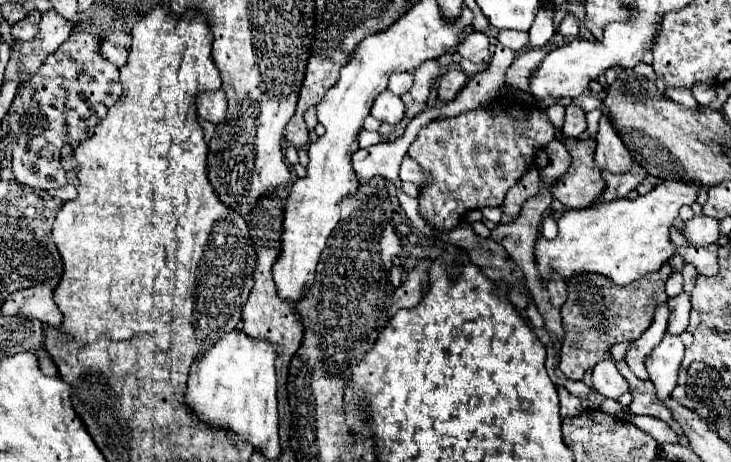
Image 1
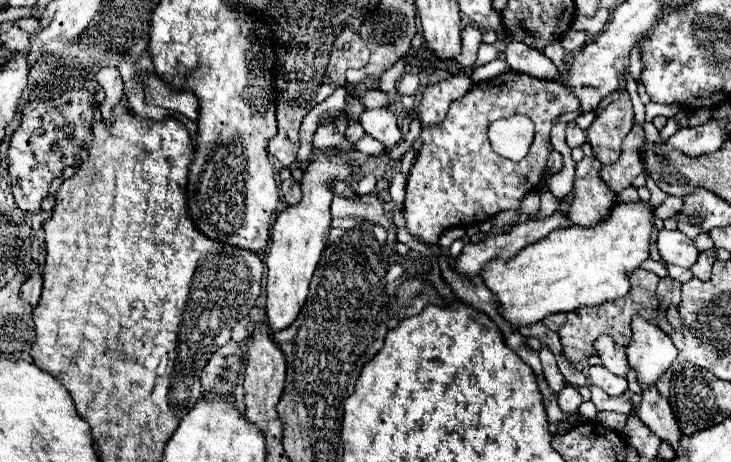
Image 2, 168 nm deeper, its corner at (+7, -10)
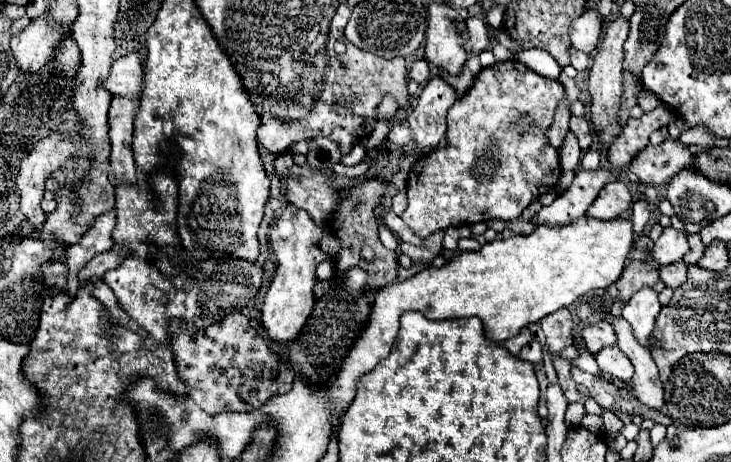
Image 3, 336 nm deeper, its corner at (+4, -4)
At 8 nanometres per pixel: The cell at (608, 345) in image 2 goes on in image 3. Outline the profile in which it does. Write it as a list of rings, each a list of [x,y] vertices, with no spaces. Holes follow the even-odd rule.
[[[600,320],[596,324],[590,324],[582,330],[582,338],[584,344],[590,352],[600,352],[606,346],[616,346],[616,338],[614,338],[614,328],[610,326],[610,322]]]

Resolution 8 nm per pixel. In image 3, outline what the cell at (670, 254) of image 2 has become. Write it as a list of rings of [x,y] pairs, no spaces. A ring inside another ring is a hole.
[[[664,228],[662,236],[654,242],[652,248],[652,256],[660,262],[660,264],[672,264],[684,258],[684,254],[690,252],[688,240],[686,240],[686,232],[676,230],[676,228]]]

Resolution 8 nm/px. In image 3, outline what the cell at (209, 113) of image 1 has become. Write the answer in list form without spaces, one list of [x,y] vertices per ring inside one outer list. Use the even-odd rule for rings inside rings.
[[[130,52],[112,62],[112,72],[104,86],[114,96],[122,96],[132,102],[140,102],[142,84],[144,84],[144,66],[142,66],[140,54]]]

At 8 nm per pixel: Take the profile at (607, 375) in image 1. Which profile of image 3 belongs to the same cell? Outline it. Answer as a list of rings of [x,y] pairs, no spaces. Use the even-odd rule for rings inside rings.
[[[604,348],[596,354],[596,362],[600,366],[602,372],[610,374],[612,378],[618,378],[618,380],[624,380],[628,382],[634,374],[632,370],[632,362],[628,360],[626,354],[622,354],[620,348]]]

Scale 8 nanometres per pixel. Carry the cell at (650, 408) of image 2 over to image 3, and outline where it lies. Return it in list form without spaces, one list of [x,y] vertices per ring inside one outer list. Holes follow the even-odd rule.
[[[608,308],[602,310],[604,320],[612,322],[616,338],[618,338],[618,348],[630,358],[630,362],[634,364],[634,376],[628,382],[634,390],[634,394],[638,396],[638,400],[652,408],[652,410],[662,410],[664,402],[664,388],[662,382],[658,378],[658,368],[656,362],[652,360],[652,354],[648,348],[640,346],[638,340],[632,336],[632,328],[626,320],[612,320],[608,314]]]

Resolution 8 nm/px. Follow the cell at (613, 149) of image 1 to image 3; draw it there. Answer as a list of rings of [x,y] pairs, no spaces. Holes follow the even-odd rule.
[[[618,16],[606,30],[598,52],[594,56],[594,64],[590,68],[590,76],[588,76],[588,90],[592,96],[592,126],[596,136],[604,142],[604,144],[612,144],[618,134],[622,132],[622,126],[618,122],[618,112],[620,112],[620,104],[622,104],[622,86],[624,86],[624,78],[622,78],[622,44],[628,38],[628,20]]]

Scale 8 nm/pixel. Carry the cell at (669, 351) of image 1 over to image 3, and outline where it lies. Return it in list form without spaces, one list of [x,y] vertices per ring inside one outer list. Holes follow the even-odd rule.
[[[652,288],[638,290],[630,298],[630,302],[622,308],[622,318],[630,322],[636,340],[642,346],[646,346],[648,350],[652,350],[656,346],[654,326],[656,326],[656,318],[660,314],[660,310],[662,310],[662,306],[658,302],[658,294]]]

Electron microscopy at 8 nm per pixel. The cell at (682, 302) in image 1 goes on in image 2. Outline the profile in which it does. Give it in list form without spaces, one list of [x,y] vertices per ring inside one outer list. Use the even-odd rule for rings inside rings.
[[[671,276],[661,278],[657,286],[657,298],[663,310],[667,310],[669,306],[677,306],[681,302],[681,282],[673,280]]]

